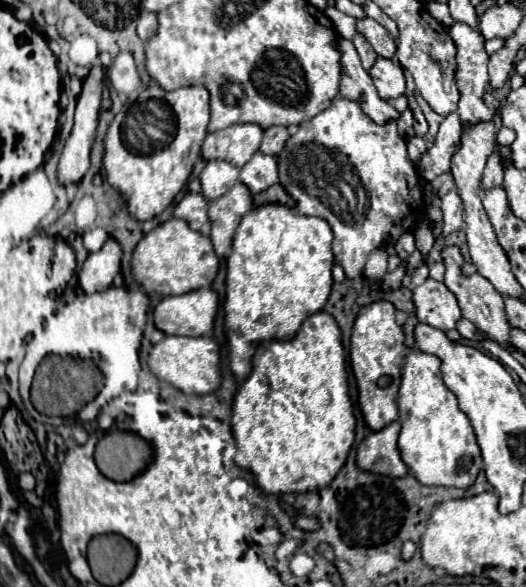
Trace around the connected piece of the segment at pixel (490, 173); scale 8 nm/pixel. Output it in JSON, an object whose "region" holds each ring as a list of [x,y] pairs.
{"region":[[[493,152],[493,154],[489,156],[481,184],[483,184],[485,190],[497,188],[497,186],[503,184],[503,168],[501,168],[501,164],[499,164],[499,154],[497,154],[497,152]]]}

